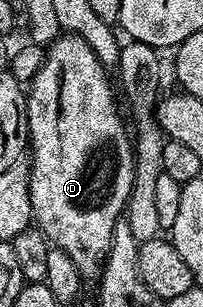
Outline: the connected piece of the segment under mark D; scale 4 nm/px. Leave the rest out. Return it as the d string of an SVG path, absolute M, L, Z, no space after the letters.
M68 33L62 34L53 43L50 43L45 53L45 60L39 69L39 73L35 73L33 82L27 87L27 102L25 112L29 118L29 142L31 155L33 151L33 168L28 168L29 192L31 193L31 205L33 206L33 217L36 226L45 238L49 240L54 247L63 249L71 261L75 261L75 269L79 269L82 280L92 281L100 280L101 271L105 268L105 258L109 256L111 249L111 241L115 233L115 225L122 222L125 206L131 197L131 189L133 188L133 148L131 146L131 135L125 132L125 127L121 124L121 119L117 116L117 107L113 104L113 91L109 88L110 72L101 64L99 57L95 57L95 53L91 49L91 45L87 45L87 41L83 41L77 35Z

